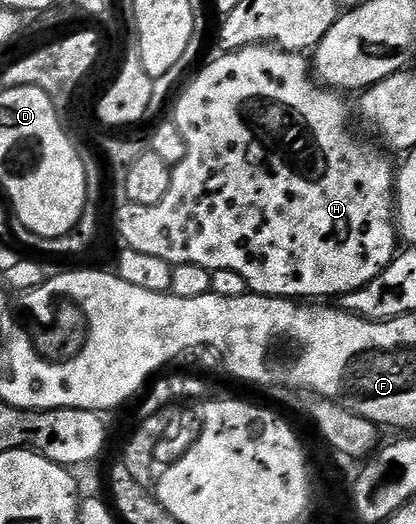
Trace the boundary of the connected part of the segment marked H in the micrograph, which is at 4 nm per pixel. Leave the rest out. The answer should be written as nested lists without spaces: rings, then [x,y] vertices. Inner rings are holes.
[[[252,44],[246,48],[240,48],[237,52],[225,52],[221,54],[218,60],[211,61],[182,90],[181,97],[178,98],[177,105],[174,106],[173,113],[171,113],[173,123],[179,126],[179,134],[183,134],[183,142],[187,142],[187,154],[183,158],[183,162],[172,165],[173,177],[171,178],[171,186],[168,188],[167,194],[163,194],[163,198],[158,204],[122,203],[122,208],[117,212],[117,232],[121,235],[122,240],[120,243],[131,250],[139,250],[139,254],[152,254],[154,258],[163,258],[163,262],[174,266],[178,264],[194,264],[195,266],[203,266],[208,272],[212,273],[218,272],[219,270],[235,270],[235,274],[240,274],[243,277],[243,282],[247,282],[249,292],[259,296],[283,296],[286,298],[325,298],[321,296],[334,296],[334,298],[340,298],[348,292],[354,292],[363,286],[367,286],[393,261],[394,256],[399,251],[399,233],[395,219],[395,164],[389,161],[391,159],[390,153],[380,143],[374,142],[372,139],[370,139],[371,141],[360,140],[353,133],[353,128],[349,125],[349,108],[345,105],[345,100],[346,97],[344,95],[338,94],[334,89],[325,87],[324,84],[315,79],[311,71],[310,61],[302,53],[284,52],[279,47],[267,44]],[[297,176],[325,176],[325,178],[319,184],[309,184],[309,182],[299,182]]]

